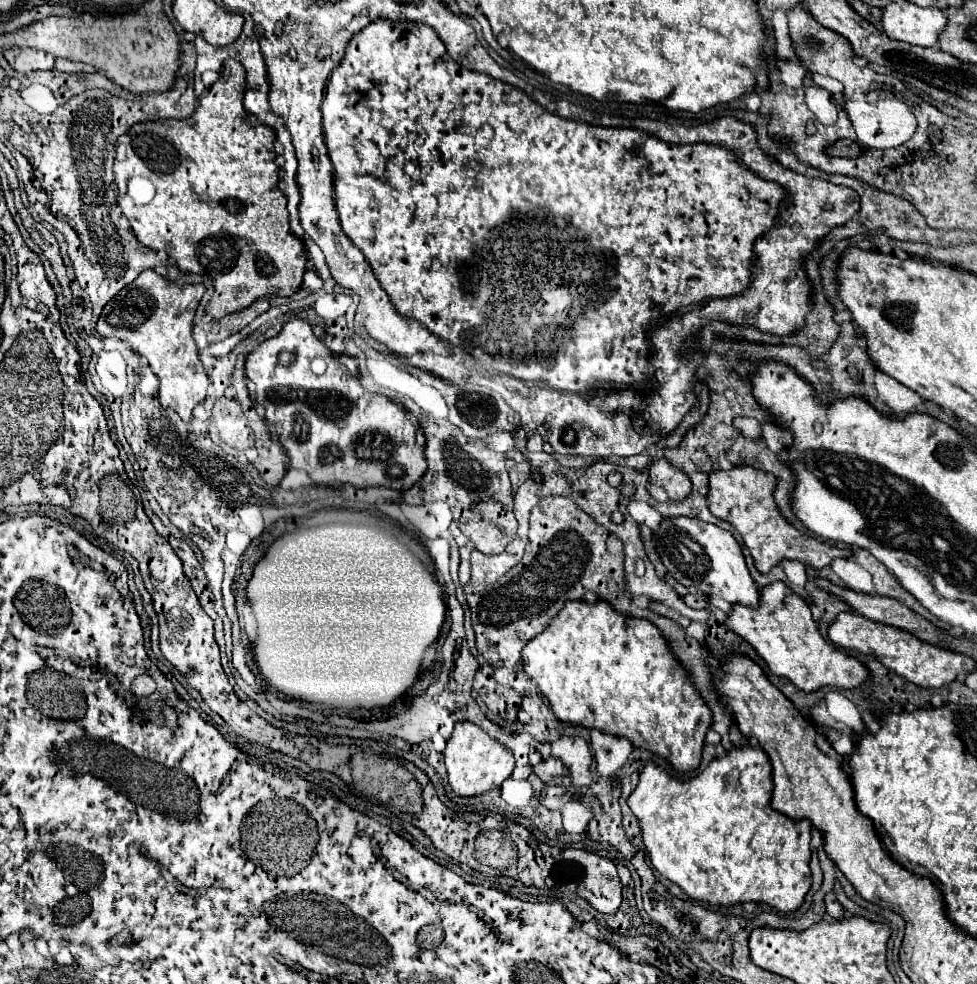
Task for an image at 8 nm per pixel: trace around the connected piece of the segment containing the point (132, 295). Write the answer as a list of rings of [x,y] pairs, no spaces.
[[[145,270],[137,280],[127,284],[101,312],[97,332],[103,338],[119,338],[145,356],[155,376],[159,378],[159,402],[163,408],[173,408],[183,422],[191,420],[193,408],[205,400],[209,378],[199,360],[195,340],[191,336],[193,316],[205,292],[203,284],[179,286],[177,282],[159,276],[155,270]]]

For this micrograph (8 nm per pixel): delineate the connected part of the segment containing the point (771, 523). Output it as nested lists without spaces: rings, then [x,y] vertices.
[[[751,466],[719,470],[709,476],[709,494],[707,494],[709,510],[717,518],[729,522],[741,534],[751,556],[755,558],[755,568],[759,572],[767,574],[781,560],[799,560],[813,568],[825,568],[835,558],[847,558],[851,554],[849,550],[831,546],[809,534],[803,534],[793,524],[789,524],[781,516],[775,504],[775,498],[773,498],[775,488],[777,488],[777,478],[773,474]]]

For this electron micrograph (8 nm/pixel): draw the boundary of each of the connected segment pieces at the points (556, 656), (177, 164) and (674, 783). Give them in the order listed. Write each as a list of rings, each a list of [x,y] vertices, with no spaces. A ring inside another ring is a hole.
[[[569,600],[547,628],[527,642],[521,650],[521,664],[527,676],[535,680],[539,690],[547,696],[559,720],[625,736],[633,746],[663,756],[677,772],[689,772],[699,766],[701,748],[713,714],[653,622],[629,618],[603,600],[597,600],[595,604]]]
[[[225,60],[223,70],[219,80],[209,88],[205,96],[199,98],[199,106],[195,114],[189,120],[155,120],[155,122],[139,122],[135,124],[127,134],[119,136],[117,140],[117,156],[115,156],[115,184],[119,188],[119,206],[123,214],[131,222],[131,230],[139,238],[139,242],[151,250],[165,250],[169,258],[173,258],[179,266],[181,272],[193,272],[193,274],[203,274],[209,278],[219,278],[223,274],[229,274],[233,270],[233,292],[231,294],[217,294],[217,316],[215,320],[237,312],[239,308],[245,308],[247,304],[253,304],[255,300],[263,296],[291,296],[295,294],[301,284],[303,284],[303,274],[305,274],[305,262],[307,262],[307,250],[299,238],[289,228],[289,212],[287,212],[287,196],[277,188],[279,184],[279,166],[275,164],[275,132],[261,124],[253,114],[249,114],[243,108],[243,92],[245,92],[245,68],[237,60]]]
[[[743,746],[743,748],[729,750],[723,758],[711,760],[709,766],[701,774],[697,774],[693,778],[687,778],[687,780],[671,776],[665,768],[653,764],[653,762],[647,762],[643,766],[641,774],[639,774],[639,784],[633,790],[633,794],[629,796],[627,804],[629,804],[629,808],[633,810],[633,814],[637,816],[639,824],[641,824],[643,844],[645,844],[649,856],[651,856],[653,866],[665,878],[669,878],[671,882],[681,886],[683,892],[689,898],[701,900],[703,904],[709,904],[709,906],[733,906],[733,904],[743,904],[743,902],[763,902],[763,904],[769,904],[771,908],[777,908],[779,912],[791,912],[791,910],[797,910],[803,904],[803,898],[805,898],[805,894],[811,888],[811,870],[809,870],[809,860],[811,860],[811,846],[809,846],[809,842],[811,842],[811,822],[809,820],[793,820],[793,818],[773,810],[769,806],[771,794],[773,794],[773,778],[771,778],[771,764],[769,764],[767,754],[759,746]]]

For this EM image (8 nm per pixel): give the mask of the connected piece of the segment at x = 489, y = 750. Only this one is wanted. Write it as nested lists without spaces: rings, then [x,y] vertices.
[[[473,722],[455,724],[443,754],[445,754],[447,772],[449,772],[449,782],[457,796],[475,796],[475,794],[483,794],[487,790],[499,788],[501,782],[507,780],[515,768],[513,754],[499,740],[491,738]]]

